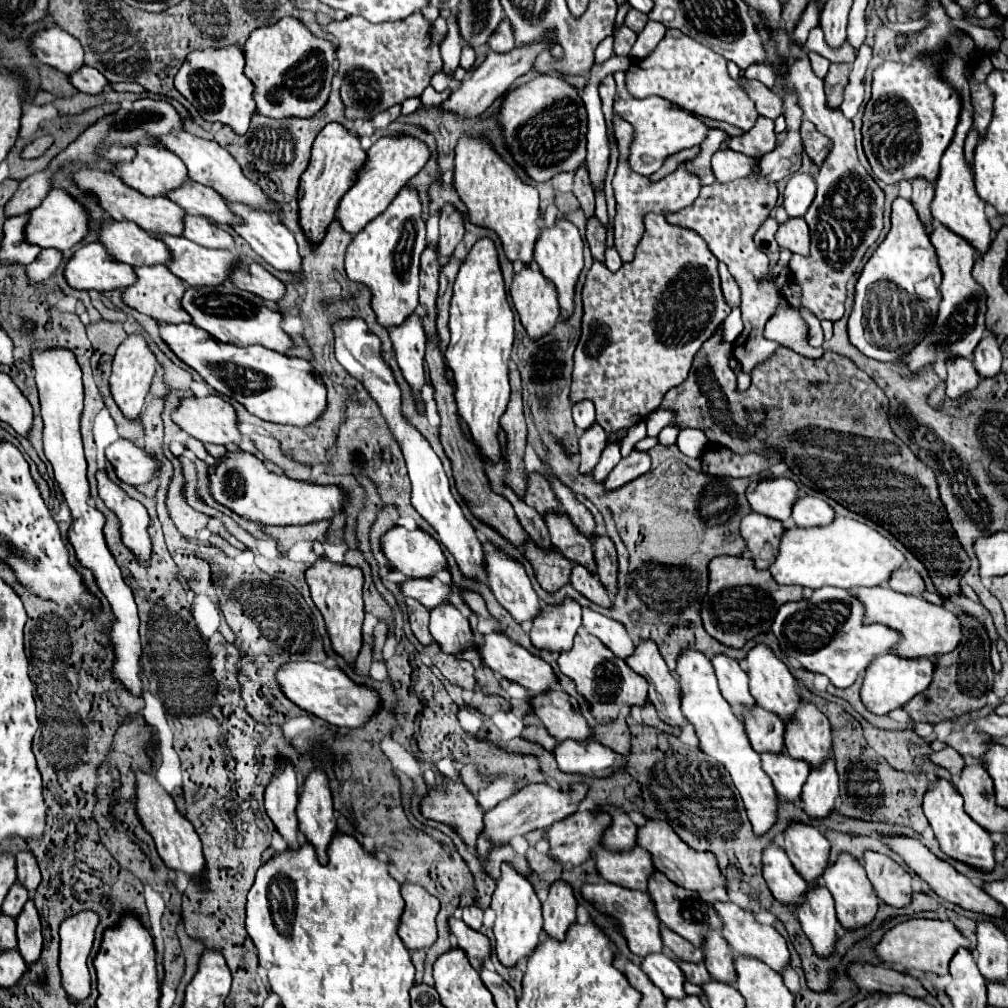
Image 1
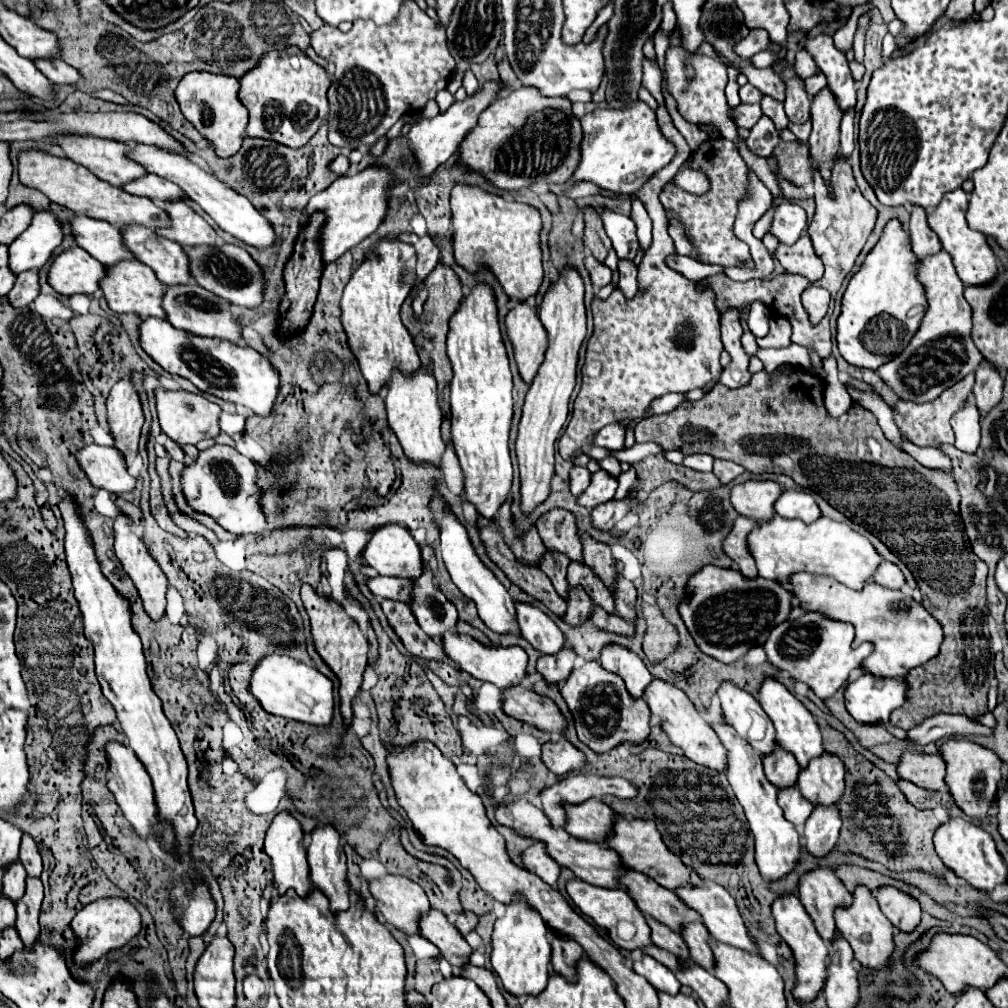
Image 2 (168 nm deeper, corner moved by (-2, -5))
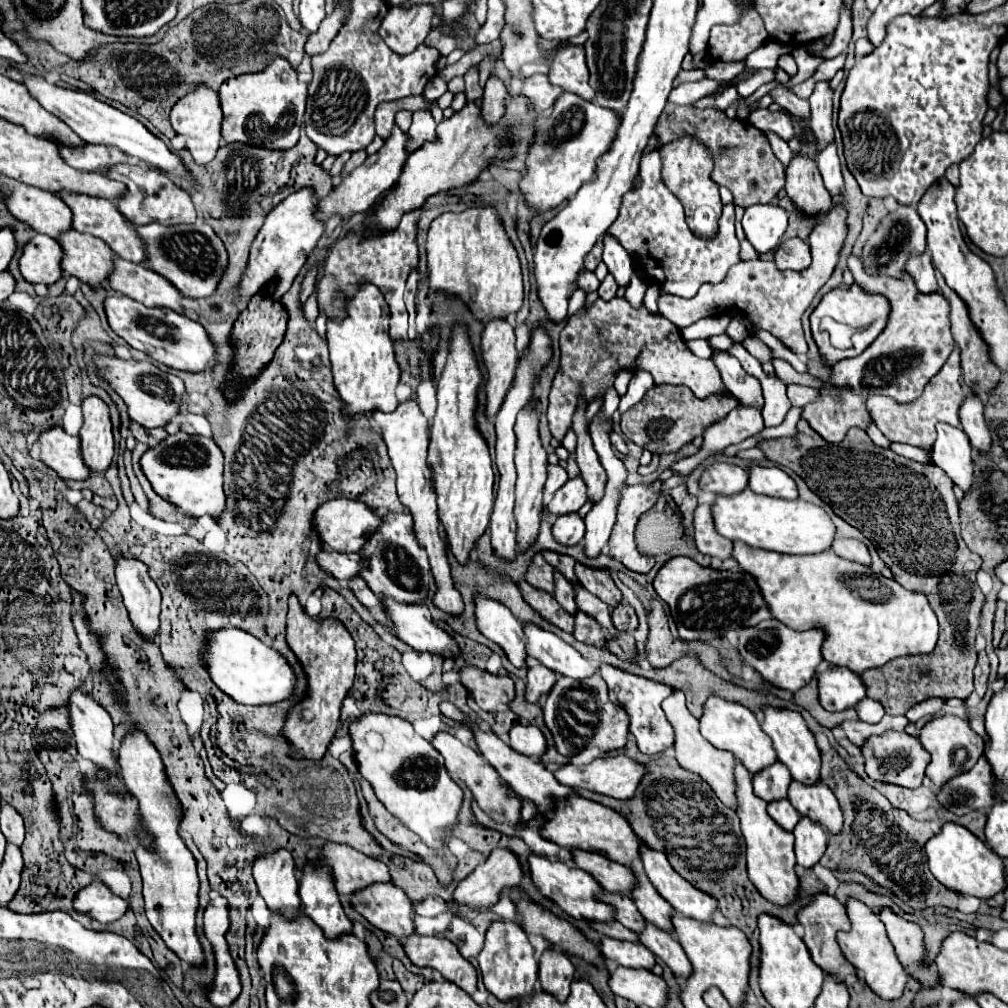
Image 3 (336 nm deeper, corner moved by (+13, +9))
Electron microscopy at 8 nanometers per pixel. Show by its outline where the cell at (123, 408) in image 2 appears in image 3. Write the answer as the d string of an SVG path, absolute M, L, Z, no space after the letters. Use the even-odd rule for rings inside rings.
M89 396L83 400L83 426L79 430L81 438L81 460L89 466L91 472L105 474L113 460L113 432L109 422L107 404Z

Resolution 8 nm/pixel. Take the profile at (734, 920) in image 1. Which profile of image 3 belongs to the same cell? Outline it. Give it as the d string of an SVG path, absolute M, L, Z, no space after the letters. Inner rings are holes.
M641 846L639 850L643 868L655 890L683 916L711 922L711 914L717 908L717 900L709 894L703 894L687 880L683 880L669 864L663 852L653 850L649 846Z

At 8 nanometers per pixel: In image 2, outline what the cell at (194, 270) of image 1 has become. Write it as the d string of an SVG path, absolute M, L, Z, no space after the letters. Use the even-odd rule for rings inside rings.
M128 226L122 230L122 234L126 246L140 262L156 272L158 280L168 286L192 282L192 276L188 274L188 254L180 244L162 238L154 230L142 226Z

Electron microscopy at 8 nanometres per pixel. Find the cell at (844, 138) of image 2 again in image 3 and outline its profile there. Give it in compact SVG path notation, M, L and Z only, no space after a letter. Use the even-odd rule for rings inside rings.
M829 144L819 156L817 156L817 166L819 172L823 176L825 188L829 190L831 198L839 198L843 194L845 182L841 176L841 166L839 166L839 158L837 158L837 150L835 144Z

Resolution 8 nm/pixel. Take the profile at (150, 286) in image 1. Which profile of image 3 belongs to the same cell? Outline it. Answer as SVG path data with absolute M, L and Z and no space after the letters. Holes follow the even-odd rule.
M77 230L61 234L57 242L63 248L63 272L91 286L101 286L107 282L107 276L113 270L115 254L113 250L109 250L109 246L105 246L105 242Z

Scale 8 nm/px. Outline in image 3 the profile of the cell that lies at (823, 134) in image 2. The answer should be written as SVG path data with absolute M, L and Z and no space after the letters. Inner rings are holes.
M807 132L807 140L809 142L801 144L801 152L795 154L787 168L785 192L795 204L795 210L807 216L819 216L831 210L831 196L815 164L815 138L811 132Z

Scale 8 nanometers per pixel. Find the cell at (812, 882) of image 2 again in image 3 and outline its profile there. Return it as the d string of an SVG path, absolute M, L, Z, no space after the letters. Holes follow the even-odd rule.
M817 894L811 898L811 904L805 906L799 912L799 922L805 928L805 938L803 942L809 948L809 954L813 958L813 962L827 974L833 976L837 982L847 982L847 978L851 974L855 974L855 966L843 956L839 944L837 944L837 932L839 930L849 930L849 918L845 908L837 902L835 896L829 894Z

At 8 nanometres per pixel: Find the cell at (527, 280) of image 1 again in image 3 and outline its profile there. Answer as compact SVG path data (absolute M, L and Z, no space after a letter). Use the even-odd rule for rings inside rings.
M507 320L487 322L481 336L481 358L487 368L487 418L495 418L517 368L515 330Z

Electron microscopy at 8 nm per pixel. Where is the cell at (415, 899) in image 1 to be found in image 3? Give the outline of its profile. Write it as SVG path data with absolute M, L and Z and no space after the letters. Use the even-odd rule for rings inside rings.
M339 842L323 844L317 856L317 866L331 868L331 878L335 880L333 884L339 894L355 894L369 884L391 880L387 864Z

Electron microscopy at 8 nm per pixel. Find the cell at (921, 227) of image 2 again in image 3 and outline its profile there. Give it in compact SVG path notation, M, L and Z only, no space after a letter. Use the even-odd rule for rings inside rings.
M923 252L921 256L911 256L909 262L907 262L907 272L911 274L919 292L925 292L925 294L939 292L929 252Z

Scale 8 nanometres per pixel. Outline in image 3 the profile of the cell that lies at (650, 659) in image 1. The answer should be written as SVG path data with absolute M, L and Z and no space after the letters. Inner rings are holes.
M675 690L673 696L663 702L663 712L665 712L667 720L671 722L671 726L675 728L675 758L681 764L681 768L697 774L703 782L707 782L711 786L711 790L717 794L717 798L721 798L721 802L725 802L725 806L729 806L731 810L737 810L735 774L733 774L737 760L733 758L733 754L727 754L725 750L717 750L701 736L699 720L687 710L685 694L681 690Z

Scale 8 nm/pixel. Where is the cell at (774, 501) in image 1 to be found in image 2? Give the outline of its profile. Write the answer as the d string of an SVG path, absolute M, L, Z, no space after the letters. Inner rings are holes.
M750 480L732 488L732 506L748 518L768 522L776 516L774 504L780 498L782 486L772 480Z

